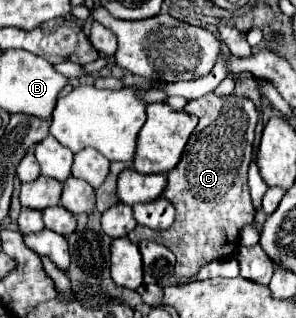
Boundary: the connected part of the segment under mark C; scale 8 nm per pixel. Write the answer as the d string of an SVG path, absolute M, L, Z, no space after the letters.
M214 92L204 94L196 100L188 100L184 106L184 112L198 116L198 126L194 134L190 136L190 142L186 144L186 150L182 154L182 160L174 170L166 174L168 186L164 190L164 198L176 206L176 220L168 230L152 230L144 226L136 226L128 238L132 242L142 242L142 240L154 240L162 246L168 246L176 254L176 276L180 280L190 280L198 274L198 270L218 258L226 258L234 254L234 242L238 244L240 230L244 224L254 220L254 206L250 200L250 190L248 190L248 164L252 160L254 152L254 128L258 122L258 112L256 106L250 98L246 96L216 96Z

